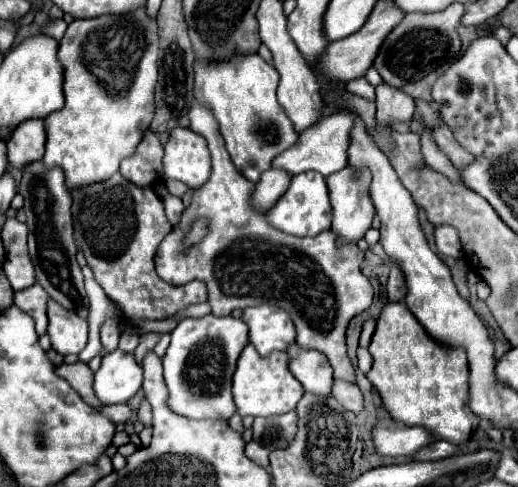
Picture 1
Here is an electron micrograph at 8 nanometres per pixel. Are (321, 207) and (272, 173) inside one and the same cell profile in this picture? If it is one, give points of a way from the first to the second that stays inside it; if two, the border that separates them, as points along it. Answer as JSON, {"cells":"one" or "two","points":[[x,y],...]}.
{"cells":"two","points":[[267,212],[275,206],[277,200],[287,191],[294,177]]}

